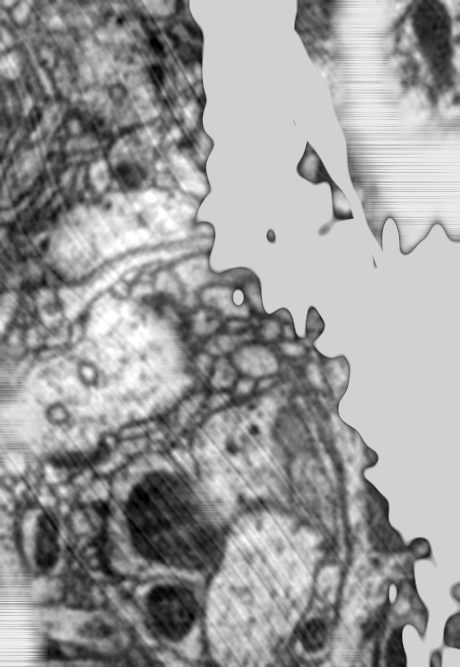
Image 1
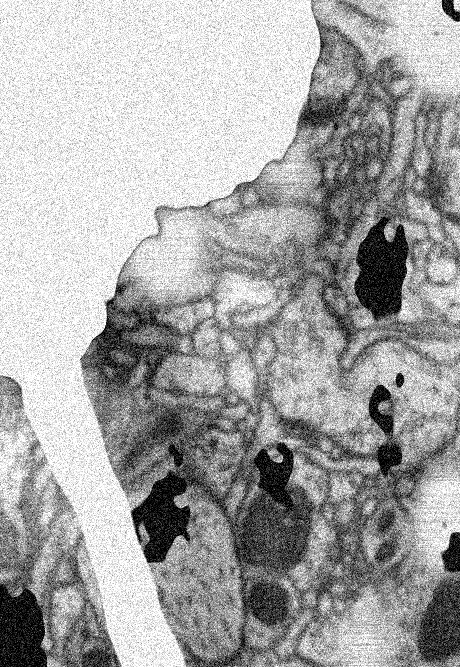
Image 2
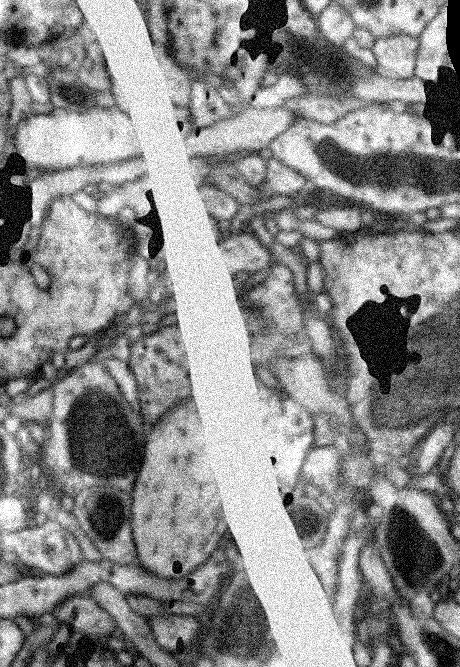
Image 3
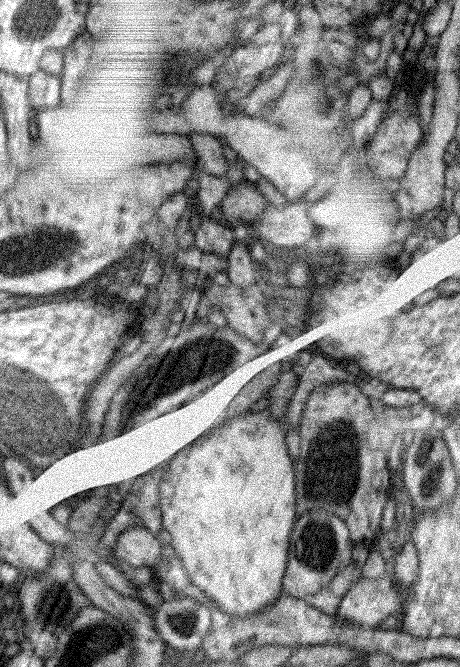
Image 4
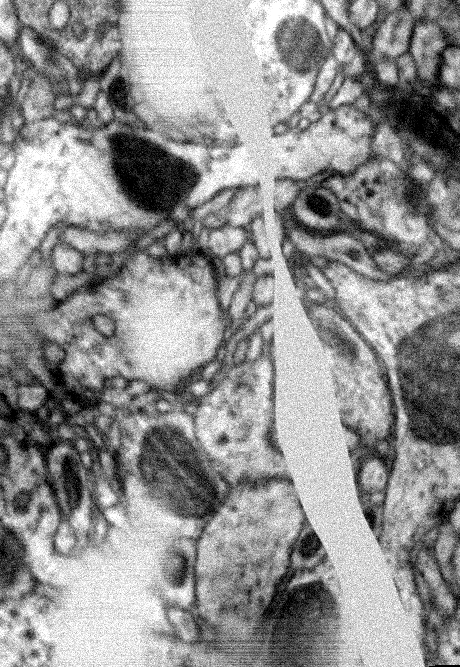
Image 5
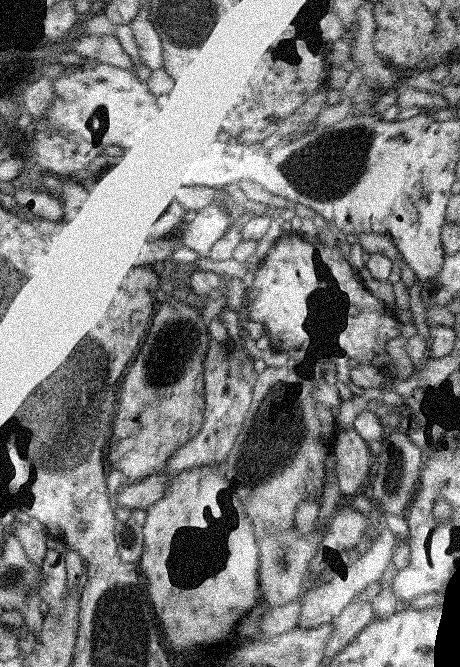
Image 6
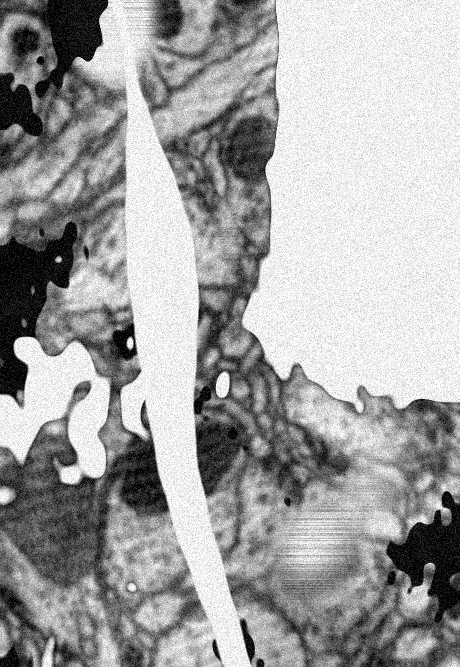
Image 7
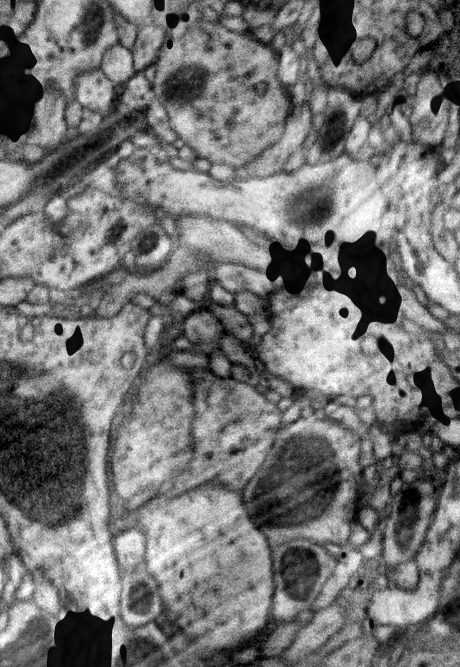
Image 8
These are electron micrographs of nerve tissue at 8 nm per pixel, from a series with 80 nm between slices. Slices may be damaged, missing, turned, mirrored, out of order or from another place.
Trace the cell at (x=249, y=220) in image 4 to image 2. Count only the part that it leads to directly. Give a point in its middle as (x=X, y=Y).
(x=196, y=287)

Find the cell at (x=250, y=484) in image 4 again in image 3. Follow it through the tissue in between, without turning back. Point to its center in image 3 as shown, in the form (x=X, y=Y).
(x=198, y=461)

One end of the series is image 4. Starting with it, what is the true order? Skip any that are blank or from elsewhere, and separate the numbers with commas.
4, 2, 3, 1, 8, 5, 6, 7

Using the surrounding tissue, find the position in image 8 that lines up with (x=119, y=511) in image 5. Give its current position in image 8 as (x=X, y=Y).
(x=355, y=530)

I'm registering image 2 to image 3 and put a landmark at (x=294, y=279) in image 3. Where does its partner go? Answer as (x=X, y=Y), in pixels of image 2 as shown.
(x=131, y=402)

